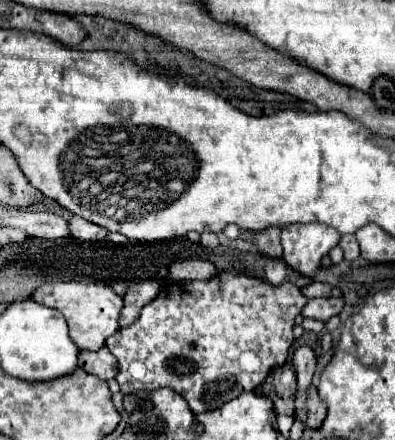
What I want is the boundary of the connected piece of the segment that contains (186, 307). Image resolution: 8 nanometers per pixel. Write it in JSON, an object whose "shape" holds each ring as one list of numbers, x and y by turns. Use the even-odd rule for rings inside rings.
{"shape":[[223,272,205,282,169,284,141,310,135,324,117,330,115,336,107,338,107,348,119,360,119,374,115,380,123,394,167,386,177,390,195,414,215,410,237,394,251,392,261,386,269,372,287,360,293,344,295,318,301,314,305,304,307,298,291,282,271,286,237,272]]}

